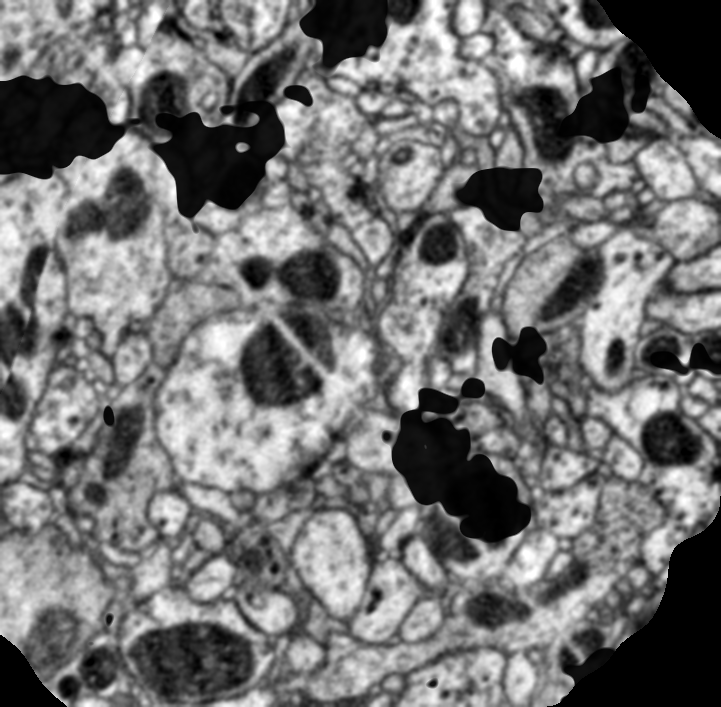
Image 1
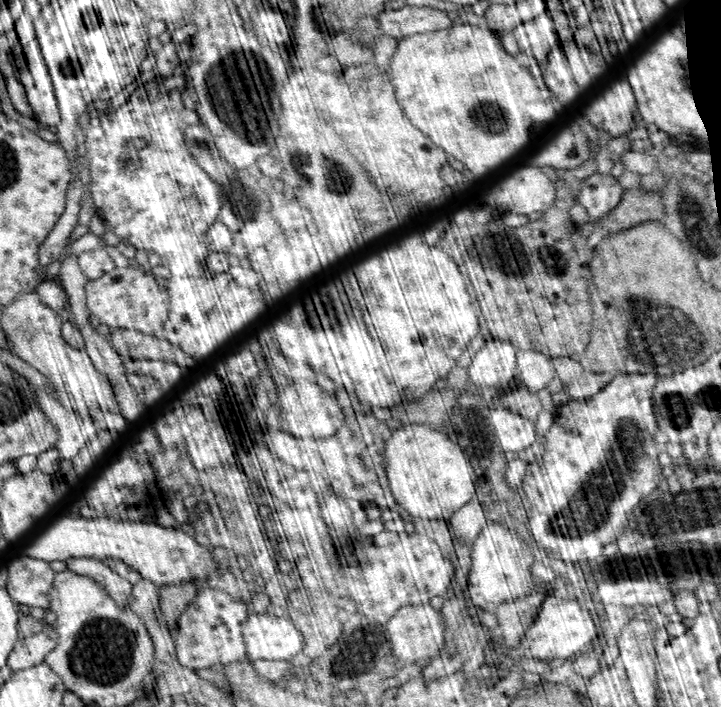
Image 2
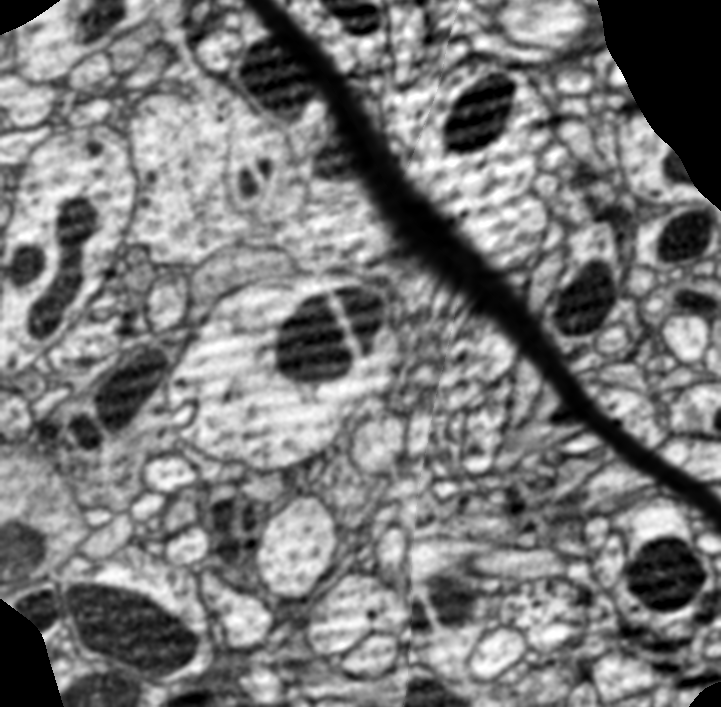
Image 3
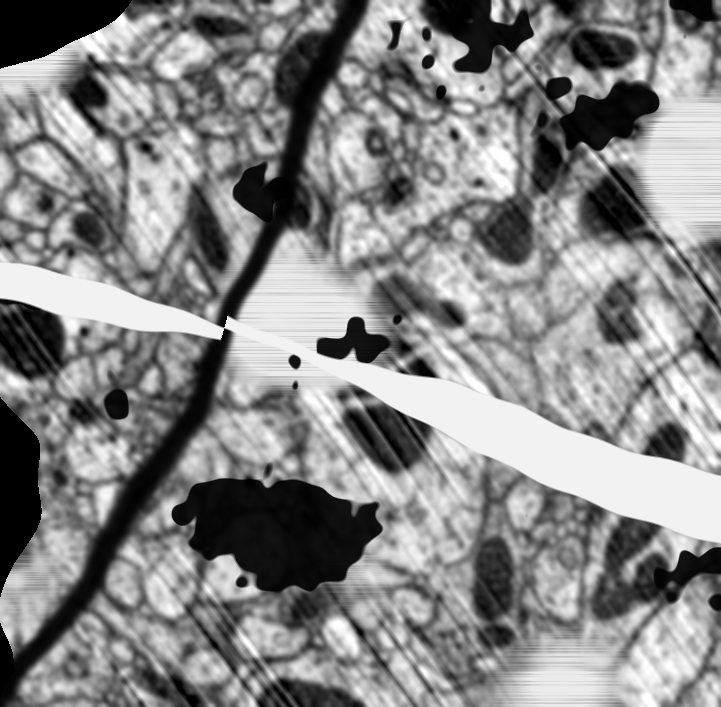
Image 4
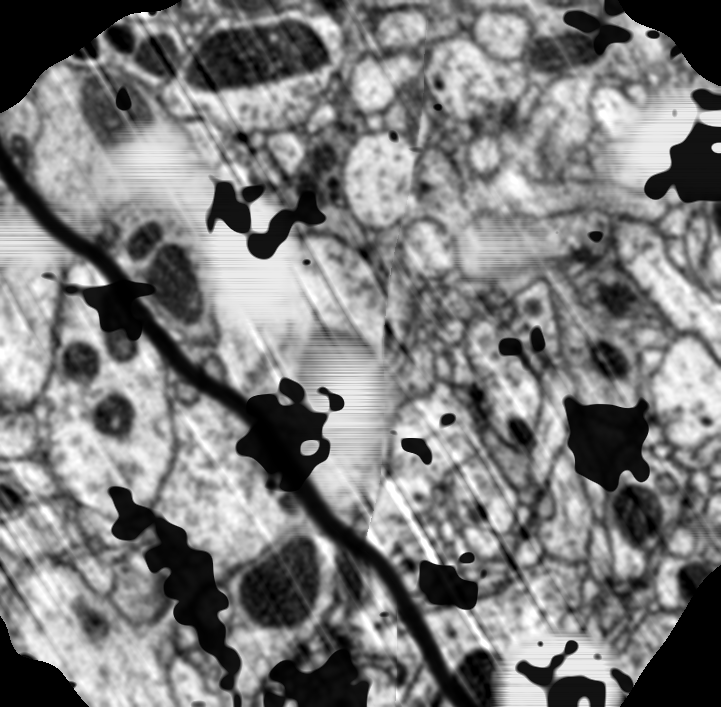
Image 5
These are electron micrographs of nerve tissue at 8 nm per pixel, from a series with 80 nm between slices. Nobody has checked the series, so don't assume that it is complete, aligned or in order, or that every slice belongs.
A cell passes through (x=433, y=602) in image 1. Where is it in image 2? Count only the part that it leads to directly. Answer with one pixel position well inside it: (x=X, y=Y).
(x=419, y=632)

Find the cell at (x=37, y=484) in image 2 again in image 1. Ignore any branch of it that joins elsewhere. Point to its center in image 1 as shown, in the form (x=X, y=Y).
(x=632, y=268)

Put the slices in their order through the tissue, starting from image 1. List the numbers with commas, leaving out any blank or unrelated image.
1, 4, 3, 5, 2

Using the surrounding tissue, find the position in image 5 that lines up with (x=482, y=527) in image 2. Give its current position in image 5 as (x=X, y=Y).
(x=379, y=108)

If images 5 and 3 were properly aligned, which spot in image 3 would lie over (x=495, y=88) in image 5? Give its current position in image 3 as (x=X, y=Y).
(x=383, y=607)

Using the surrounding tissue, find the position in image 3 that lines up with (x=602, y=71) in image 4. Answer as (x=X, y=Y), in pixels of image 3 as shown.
(x=329, y=27)

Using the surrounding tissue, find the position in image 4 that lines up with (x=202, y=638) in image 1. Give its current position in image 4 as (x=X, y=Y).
(x=325, y=699)

